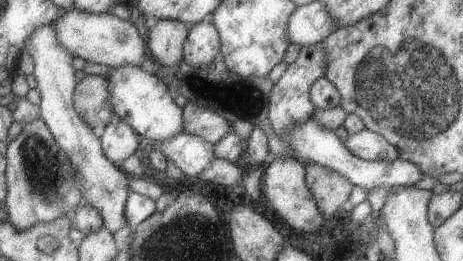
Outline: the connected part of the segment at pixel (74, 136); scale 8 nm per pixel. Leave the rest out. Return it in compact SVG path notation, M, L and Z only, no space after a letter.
M52 24L39 25L31 31L31 35L23 41L23 51L27 51L33 60L33 77L37 81L39 103L39 118L49 129L51 137L59 145L59 149L69 159L73 167L73 183L77 191L83 195L85 203L96 209L101 216L103 226L113 235L117 230L127 225L125 221L125 200L128 190L128 175L119 167L116 168L103 153L100 139L97 138L91 127L83 123L83 119L75 113L73 107L73 91L75 91L75 70L71 67L73 55L63 49L55 37Z

